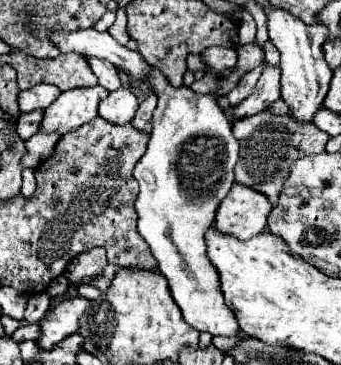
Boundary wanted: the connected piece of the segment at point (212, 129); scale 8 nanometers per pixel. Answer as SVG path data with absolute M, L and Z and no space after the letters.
M87 28L81 32L49 32L47 38L65 54L75 52L109 60L113 66L129 70L141 82L145 82L147 76L147 84L157 90L159 102L153 112L151 138L133 172L141 188L135 200L139 216L137 232L145 238L159 262L159 270L169 282L171 296L181 308L185 322L201 332L237 336L237 318L223 300L219 272L215 272L209 262L205 244L205 232L213 226L215 212L235 182L233 168L239 158L239 144L215 96L197 94L187 86L173 88L159 70L153 70L143 60L139 52L121 46L109 32Z

